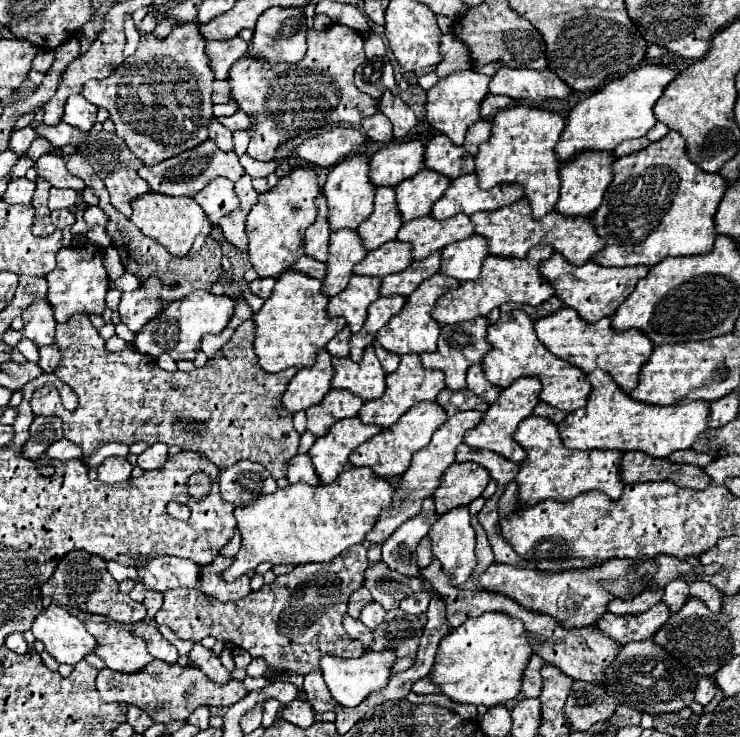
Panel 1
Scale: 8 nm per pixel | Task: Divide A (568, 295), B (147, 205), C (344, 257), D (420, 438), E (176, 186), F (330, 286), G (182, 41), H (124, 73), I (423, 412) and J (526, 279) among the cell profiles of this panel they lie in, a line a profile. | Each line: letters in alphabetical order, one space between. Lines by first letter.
A
B
C F
D I
E
G H
J

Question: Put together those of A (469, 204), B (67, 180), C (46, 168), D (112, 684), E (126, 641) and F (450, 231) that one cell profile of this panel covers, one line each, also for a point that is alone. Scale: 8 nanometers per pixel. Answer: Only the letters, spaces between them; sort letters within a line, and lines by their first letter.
A
B C
D
E
F

